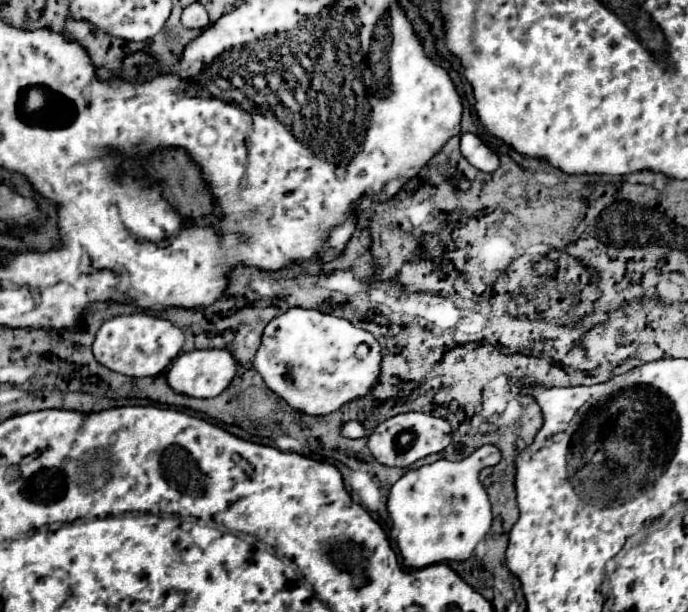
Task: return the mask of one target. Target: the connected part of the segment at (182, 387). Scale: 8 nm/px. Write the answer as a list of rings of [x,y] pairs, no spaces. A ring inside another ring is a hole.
[[[194,350],[194,352],[180,354],[170,366],[170,370],[166,372],[166,378],[168,378],[168,384],[180,394],[186,394],[192,398],[214,398],[230,384],[234,374],[236,374],[236,360],[230,356],[230,352]]]

